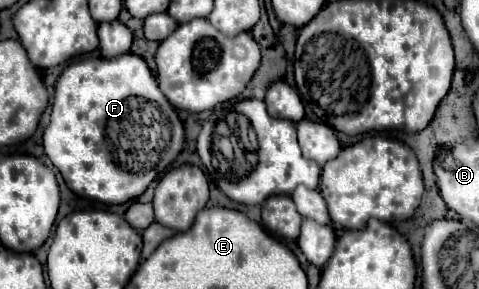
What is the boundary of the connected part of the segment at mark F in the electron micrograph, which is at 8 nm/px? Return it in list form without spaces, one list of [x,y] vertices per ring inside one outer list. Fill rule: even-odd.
[[[128,52],[120,58],[85,58],[72,62],[60,74],[50,124],[44,130],[44,152],[74,194],[104,204],[124,204],[134,200],[174,162],[182,146],[184,126],[140,56]]]

